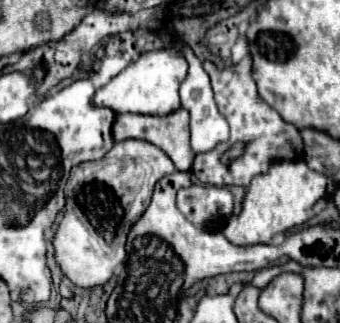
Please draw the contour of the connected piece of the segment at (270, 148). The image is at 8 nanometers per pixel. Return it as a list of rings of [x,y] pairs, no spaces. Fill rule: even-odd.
[[[246,57],[242,63],[234,67],[226,67],[218,71],[212,63],[204,63],[204,69],[210,75],[212,89],[214,89],[214,99],[220,109],[220,113],[228,119],[230,125],[230,139],[216,145],[208,153],[198,153],[192,165],[192,173],[198,177],[200,183],[204,185],[248,185],[250,179],[258,173],[264,173],[272,161],[282,161],[282,159],[296,159],[296,149],[298,149],[298,159],[302,159],[302,139],[298,129],[292,123],[284,123],[284,119],[268,107],[256,89],[256,83],[252,79],[252,61]],[[236,143],[244,145],[244,151],[238,159],[232,161],[222,161],[224,153],[232,149]]]

